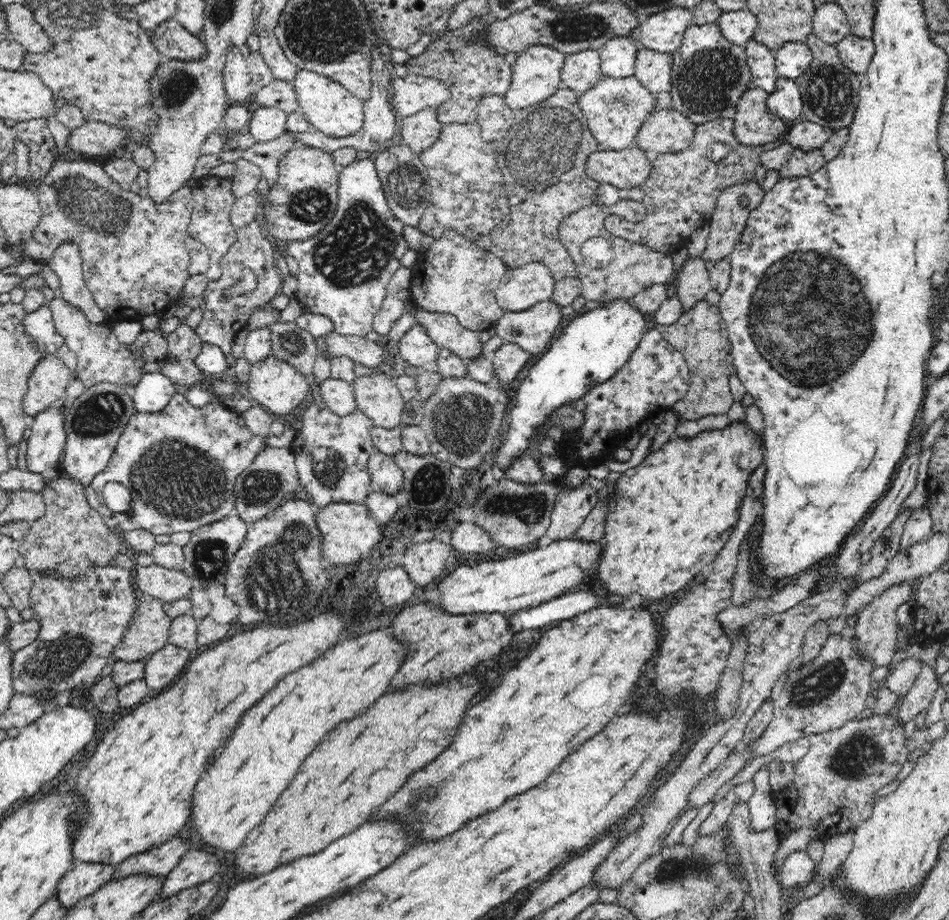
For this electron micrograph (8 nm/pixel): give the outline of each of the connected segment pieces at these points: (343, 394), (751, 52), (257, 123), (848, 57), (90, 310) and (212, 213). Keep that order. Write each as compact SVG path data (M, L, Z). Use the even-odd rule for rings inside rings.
M330 377L319 384L319 389L326 406L334 414L346 416L357 409L351 383Z
M753 38L744 47L754 86L768 93L776 92L776 81L779 77L774 51Z
M255 106L247 127L257 143L275 140L287 131L288 114L278 108Z
M852 34L845 36L840 42L837 42L835 47L844 66L857 75L866 72L875 52L872 38L864 39L864 37Z
M62 241L54 250L52 259L46 264L58 275L62 299L68 300L72 306L81 308L92 322L107 322L106 312L97 305L92 291L86 284L82 261L78 244Z
M206 176L199 179L200 184L192 188L195 203L188 235L200 241L209 250L210 263L221 263L221 258L237 240L236 227L230 223L231 208L237 199L232 192L232 177Z

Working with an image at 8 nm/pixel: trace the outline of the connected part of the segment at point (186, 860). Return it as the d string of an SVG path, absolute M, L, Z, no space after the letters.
M193 846L180 862L164 877L156 901L168 898L181 890L208 882L220 870L220 860L210 852Z

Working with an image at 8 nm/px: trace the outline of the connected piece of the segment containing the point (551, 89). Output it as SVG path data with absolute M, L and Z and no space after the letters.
M532 45L519 54L512 67L512 80L505 100L514 112L544 102L562 87L562 67L565 53L544 45Z

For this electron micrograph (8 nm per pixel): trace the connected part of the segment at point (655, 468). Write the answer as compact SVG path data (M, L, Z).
M732 421L729 426L723 430L704 431L696 435L693 439L680 439L678 437L672 438L667 443L664 443L657 451L649 452L634 468L625 470L620 474L613 485L611 485L611 493L609 499L606 500L606 518L604 518L604 536L602 538L602 555L599 559L597 574L595 578L600 581L602 587L606 589L608 594L614 596L628 596L628 594L637 594L644 599L645 604L652 603L670 597L674 593L682 590L688 585L704 566L708 566L717 558L718 552L727 543L729 536L732 534L736 522L738 522L740 504L744 500L744 494L748 490L748 478L750 474L758 468L758 464L763 462L762 441L760 437L742 421Z

